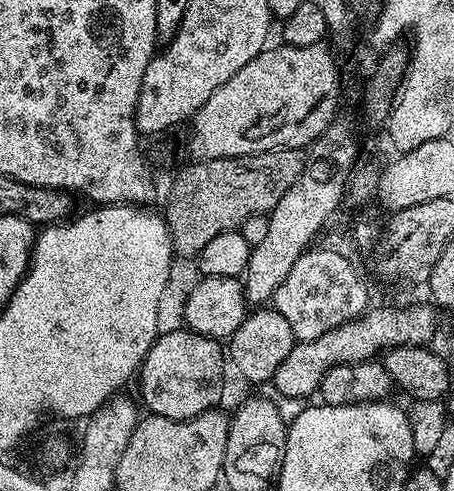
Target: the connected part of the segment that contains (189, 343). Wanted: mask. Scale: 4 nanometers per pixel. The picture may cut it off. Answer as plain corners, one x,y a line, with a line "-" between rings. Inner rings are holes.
185,327
170,329
167,333
166,330
159,332
142,361
141,404
145,408
147,405
153,416
177,421
198,417
215,408
222,393
222,361
224,365
224,349
218,345
221,344
215,338
205,337

